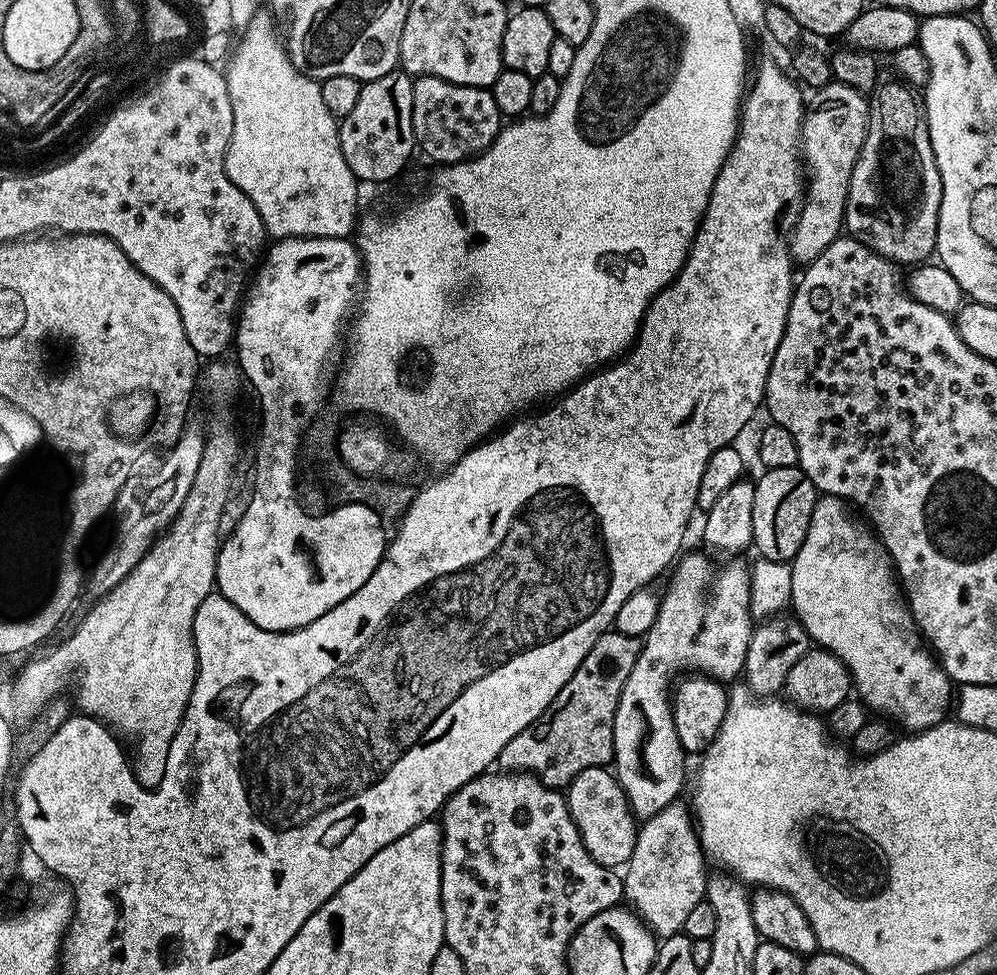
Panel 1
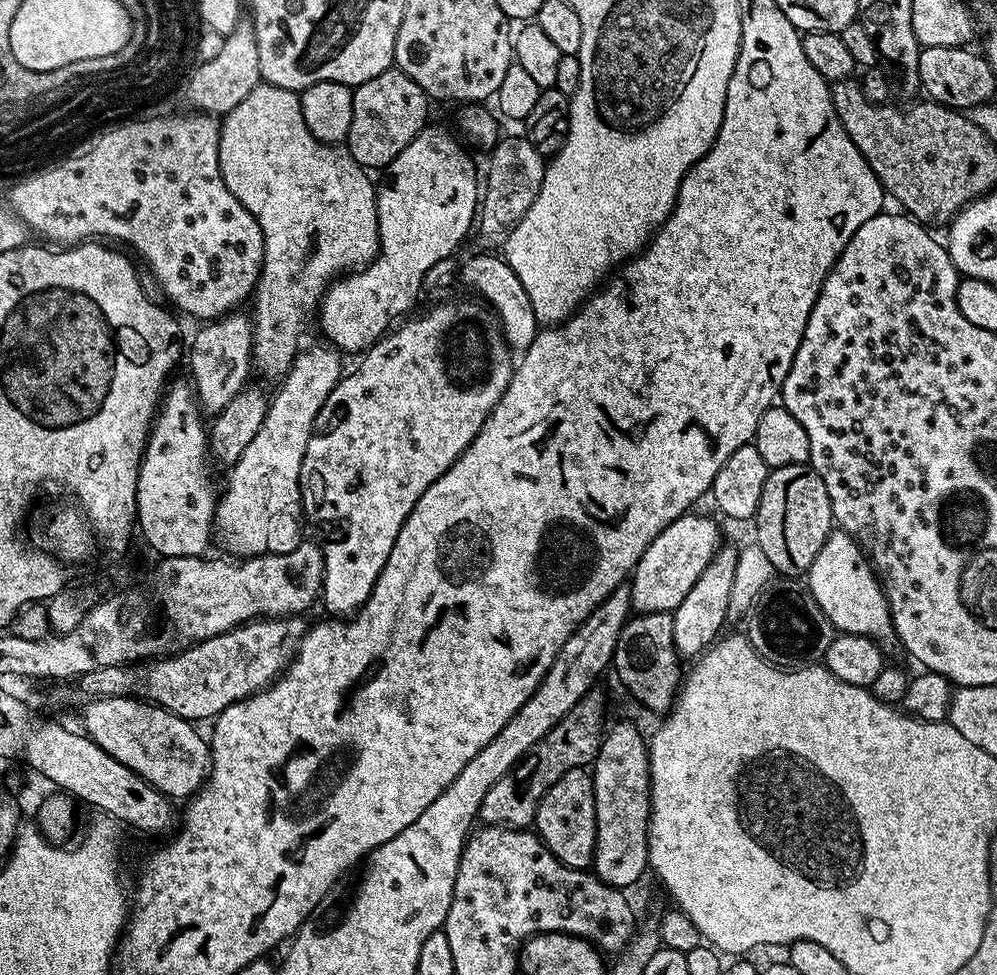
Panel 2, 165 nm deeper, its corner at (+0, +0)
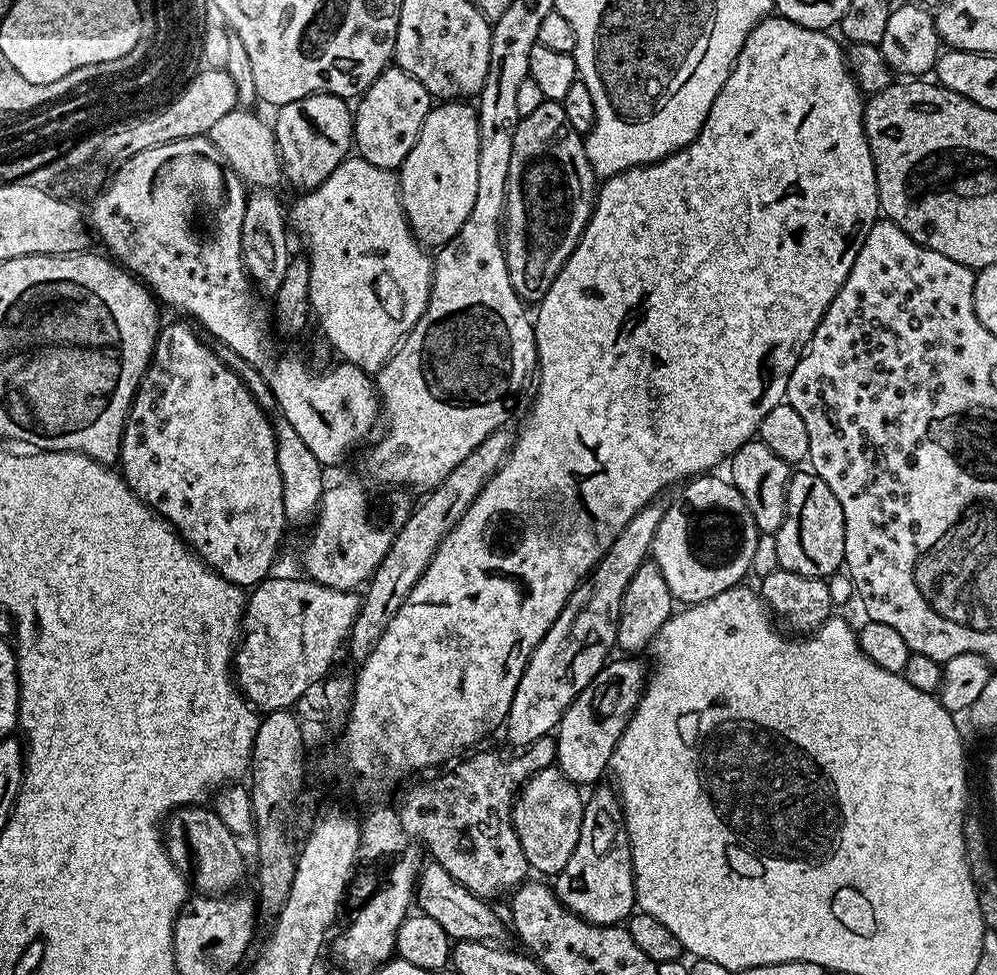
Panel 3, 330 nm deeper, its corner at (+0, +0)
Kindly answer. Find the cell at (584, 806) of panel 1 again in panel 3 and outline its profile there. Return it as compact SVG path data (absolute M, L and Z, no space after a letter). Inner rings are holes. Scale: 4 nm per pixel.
M553 766L546 770L538 770L524 783L512 806L512 825L518 834L518 842L522 846L522 854L526 854L526 862L533 873L541 872L544 878L554 878L570 862L570 854L574 854L574 846L578 846L578 834L582 834L582 818L584 817L585 797L580 796L581 785L570 782L566 774Z

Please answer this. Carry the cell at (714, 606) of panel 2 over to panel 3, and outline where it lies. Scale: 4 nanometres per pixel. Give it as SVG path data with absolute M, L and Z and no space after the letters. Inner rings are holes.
M632 658L620 659L624 660L609 659L598 675L588 683L586 690L582 690L574 702L570 702L560 723L556 725L555 767L575 784L595 785L599 781L596 779L603 772L605 775L609 771L618 738L622 738L638 702L644 697L646 668L644 672L638 661L628 660Z

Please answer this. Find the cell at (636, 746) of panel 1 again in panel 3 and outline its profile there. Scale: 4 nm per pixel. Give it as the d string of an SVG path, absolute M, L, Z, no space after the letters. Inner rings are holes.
M593 787L592 797L589 795L584 801L582 834L578 834L578 846L574 846L574 854L570 854L570 862L566 862L566 866L562 866L560 873L554 877L554 891L568 911L578 914L586 922L601 926L620 926L633 915L637 907L632 851L624 821L624 807L620 804L619 795L615 787L600 787Z

